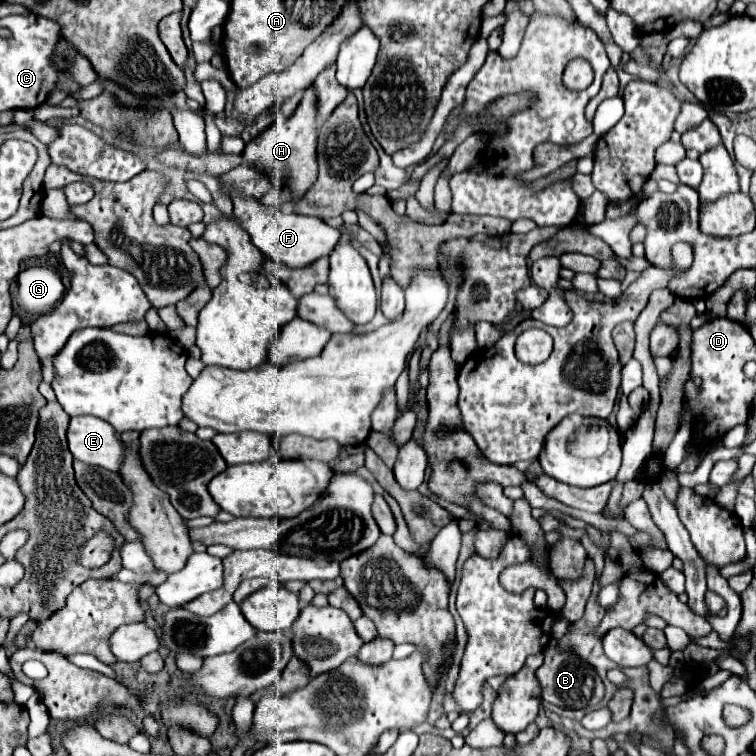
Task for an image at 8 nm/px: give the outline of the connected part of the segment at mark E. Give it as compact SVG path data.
M74 416L70 420L66 438L68 448L76 460L112 472L120 470L124 446L108 422L96 416Z

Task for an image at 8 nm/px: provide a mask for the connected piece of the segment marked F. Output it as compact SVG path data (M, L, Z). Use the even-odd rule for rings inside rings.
M232 198L234 216L242 230L248 232L252 244L274 262L284 262L290 268L306 268L322 256L330 256L340 240L340 232L314 216L300 216L292 212L282 212L274 206L264 206L262 202L252 202L246 198Z

